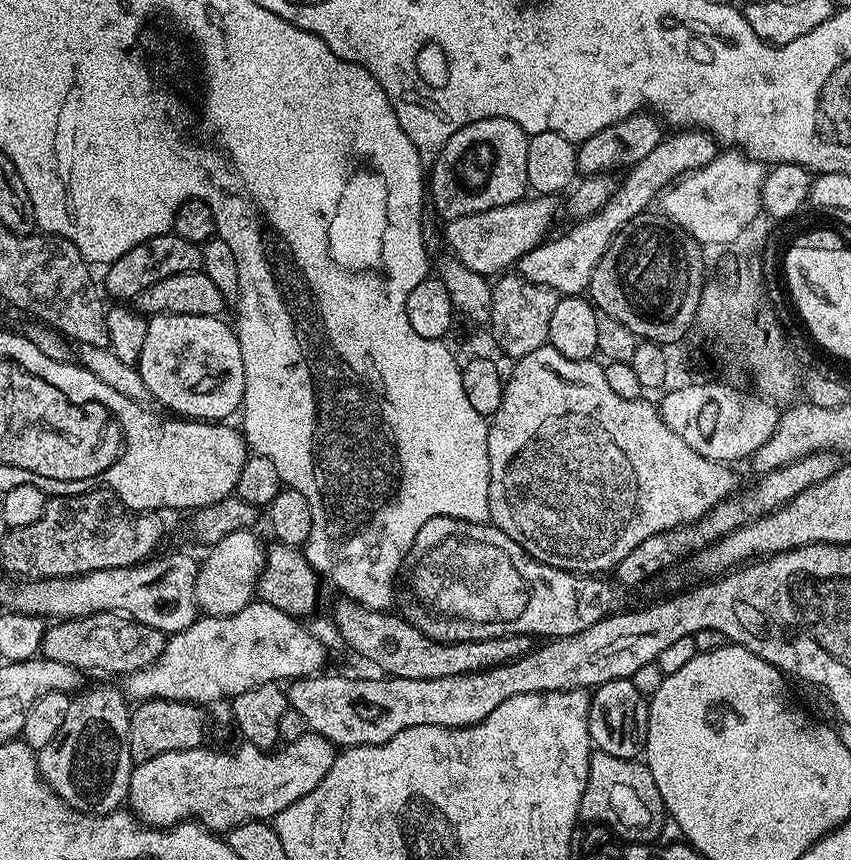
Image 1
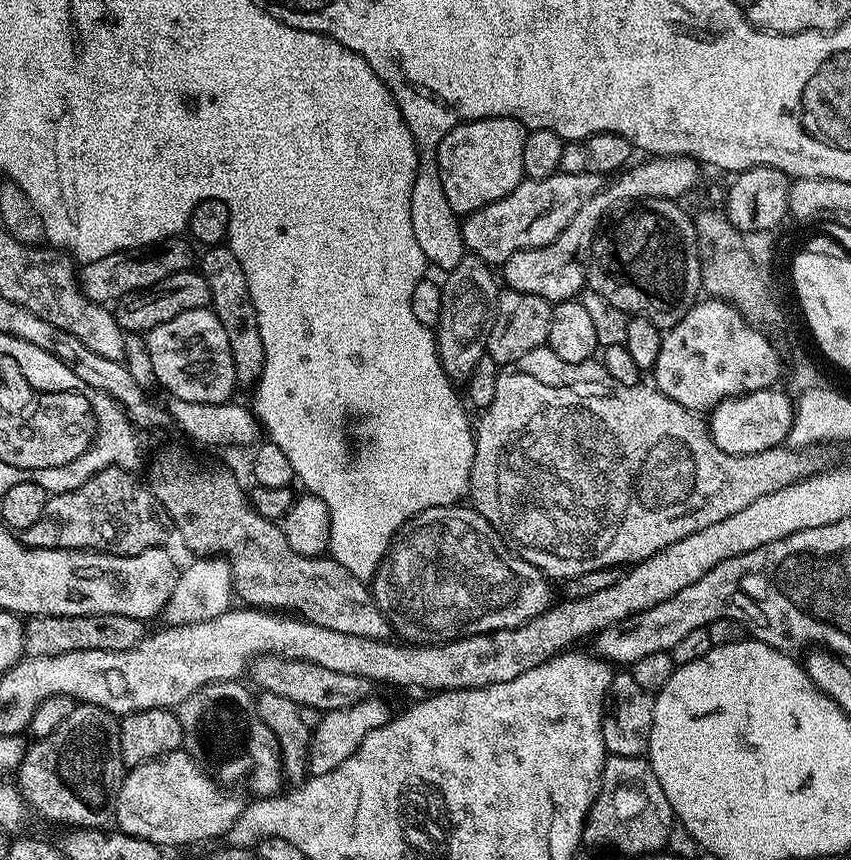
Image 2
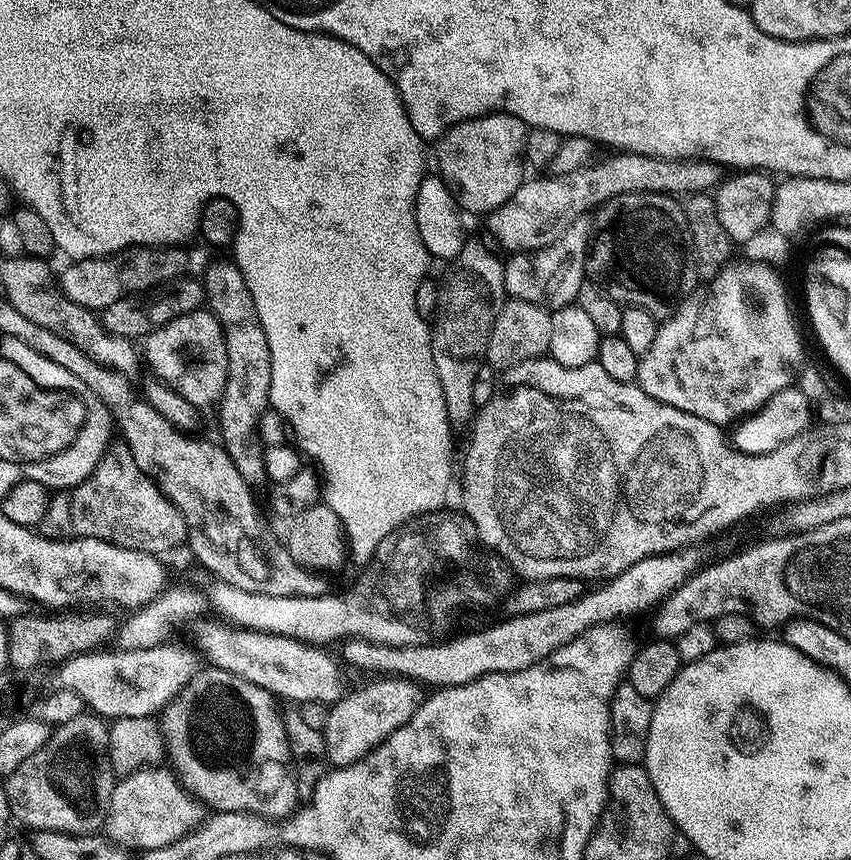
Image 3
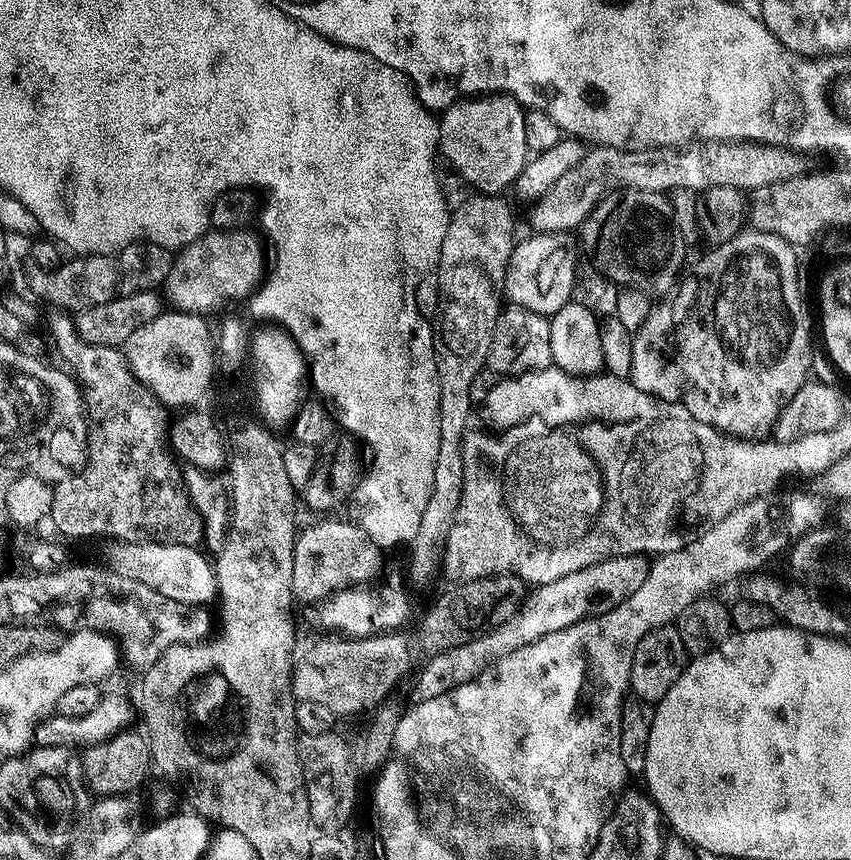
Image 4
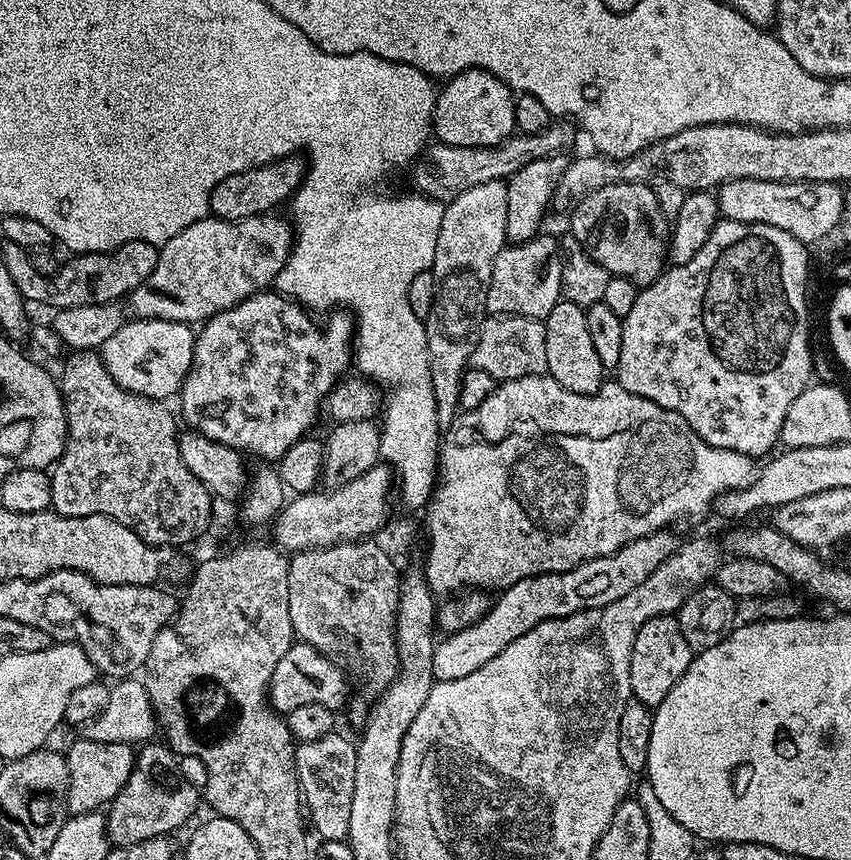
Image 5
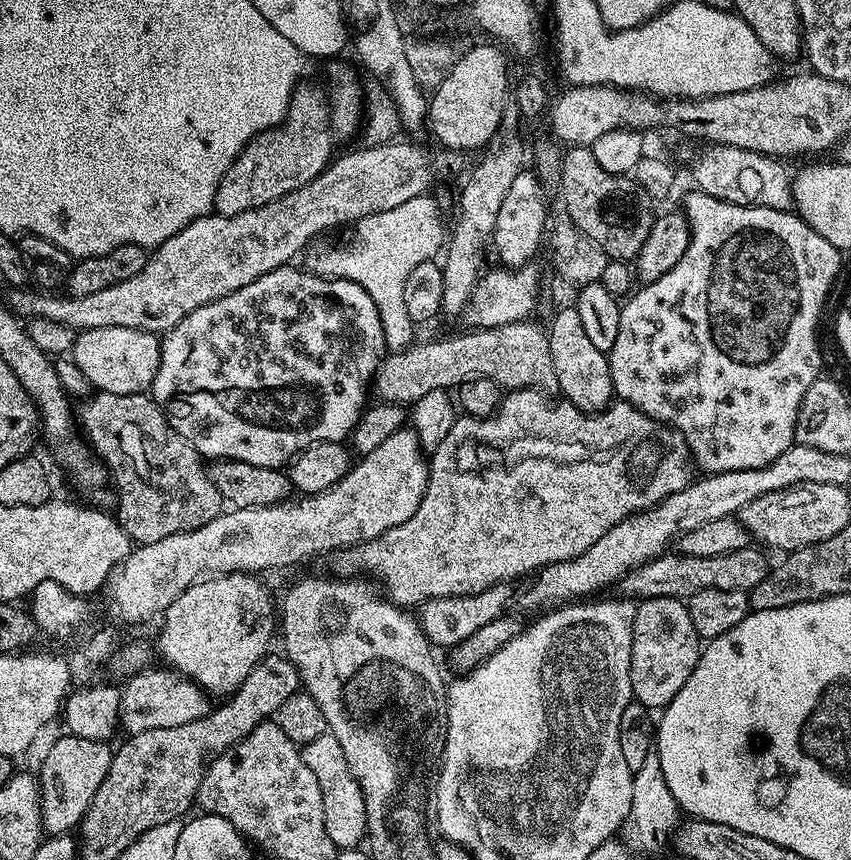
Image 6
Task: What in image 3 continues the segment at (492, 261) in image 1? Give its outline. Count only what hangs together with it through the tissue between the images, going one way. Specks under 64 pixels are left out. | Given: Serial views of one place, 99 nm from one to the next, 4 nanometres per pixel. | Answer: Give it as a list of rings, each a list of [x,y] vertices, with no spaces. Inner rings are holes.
[[[617,151],[615,154],[608,154],[605,160],[597,159],[591,164],[585,164],[583,168],[567,172],[561,176],[555,174],[544,174],[541,180],[525,179],[487,217],[488,228],[492,231],[497,242],[505,248],[505,253],[514,252],[535,252],[538,248],[544,248],[557,238],[573,224],[579,216],[588,216],[593,210],[606,203],[610,198],[618,194],[630,194],[631,192],[663,192],[665,194],[691,194],[693,192],[708,192],[715,189],[722,179],[721,165],[713,164],[710,160],[693,158],[691,160],[667,160],[661,156],[643,156],[633,152]]]

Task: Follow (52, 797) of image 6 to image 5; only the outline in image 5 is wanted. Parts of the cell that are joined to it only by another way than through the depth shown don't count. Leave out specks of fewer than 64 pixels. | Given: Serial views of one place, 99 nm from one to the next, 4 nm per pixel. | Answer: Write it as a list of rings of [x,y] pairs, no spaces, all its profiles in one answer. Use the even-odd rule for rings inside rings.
[[[79,738],[66,751],[68,766],[68,794],[66,808],[69,813],[94,812],[112,803],[112,799],[126,786],[126,778],[130,778],[136,766],[137,753],[133,745],[118,742],[94,742],[87,738]]]

